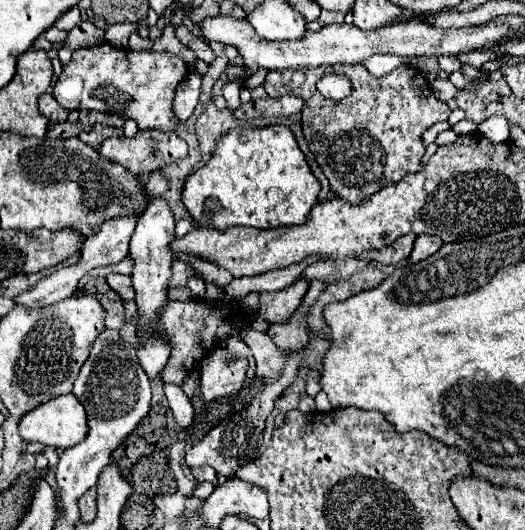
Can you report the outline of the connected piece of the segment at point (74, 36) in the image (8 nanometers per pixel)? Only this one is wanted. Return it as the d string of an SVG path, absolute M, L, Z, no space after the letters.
M86 18L86 20L82 20L76 28L70 30L68 40L64 42L64 48L58 52L58 58L60 58L62 64L68 64L74 50L78 50L78 48L88 48L88 46L98 46L98 44L104 44L104 42L106 42L104 30L96 28L96 26Z

